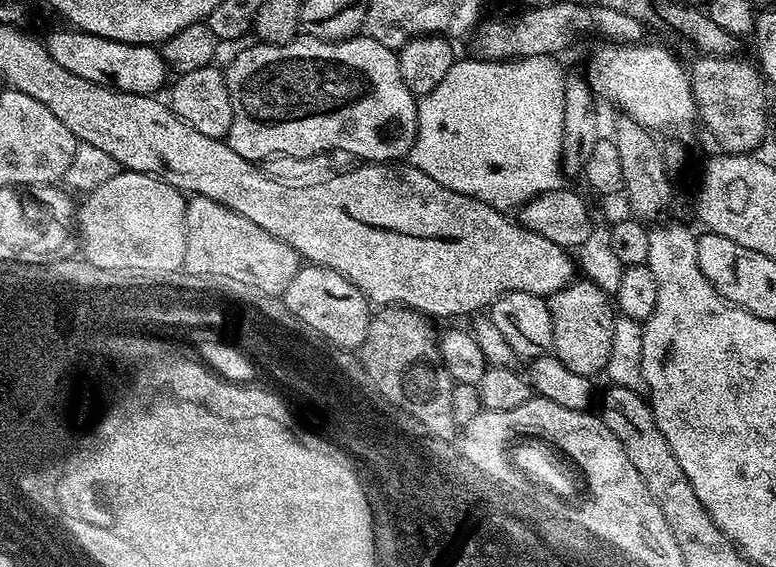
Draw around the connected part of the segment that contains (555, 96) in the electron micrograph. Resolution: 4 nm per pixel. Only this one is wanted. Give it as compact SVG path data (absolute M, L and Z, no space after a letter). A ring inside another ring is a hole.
M525 56L523 59L517 58L510 61L502 60L477 60L475 58L457 59L456 63L450 66L446 78L442 78L442 82L438 82L438 86L434 90L430 90L430 94L419 97L416 113L418 114L418 126L416 127L416 145L413 146L410 153L410 162L418 170L422 170L422 174L427 174L429 178L434 178L434 182L442 182L442 186L446 186L455 192L466 194L475 200L486 202L491 208L501 210L519 210L525 204L533 201L536 197L546 194L547 192L555 192L561 187L560 176L562 177L562 165L560 163L560 151L562 150L562 110L564 109L564 78L565 69L560 69L559 59L550 56ZM524 64L528 68L532 68L532 72L528 72L524 77L519 76L519 72L523 70Z

